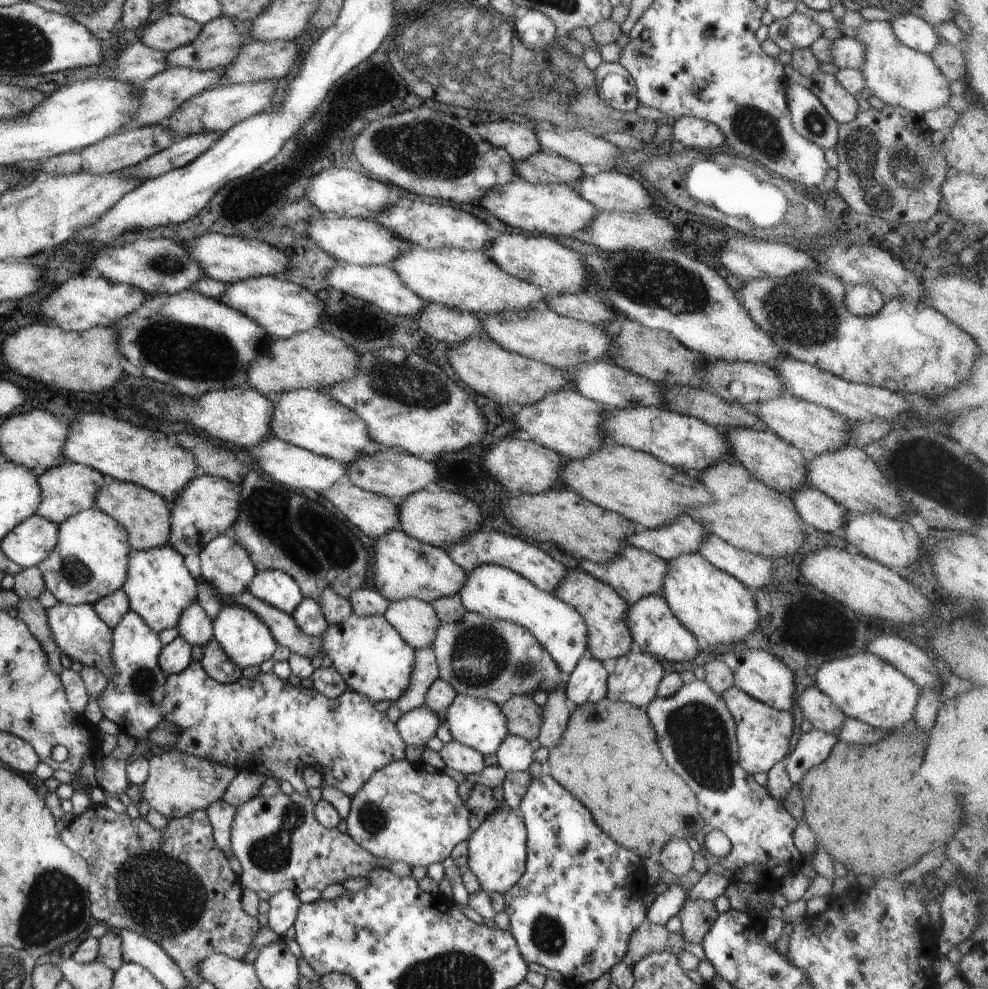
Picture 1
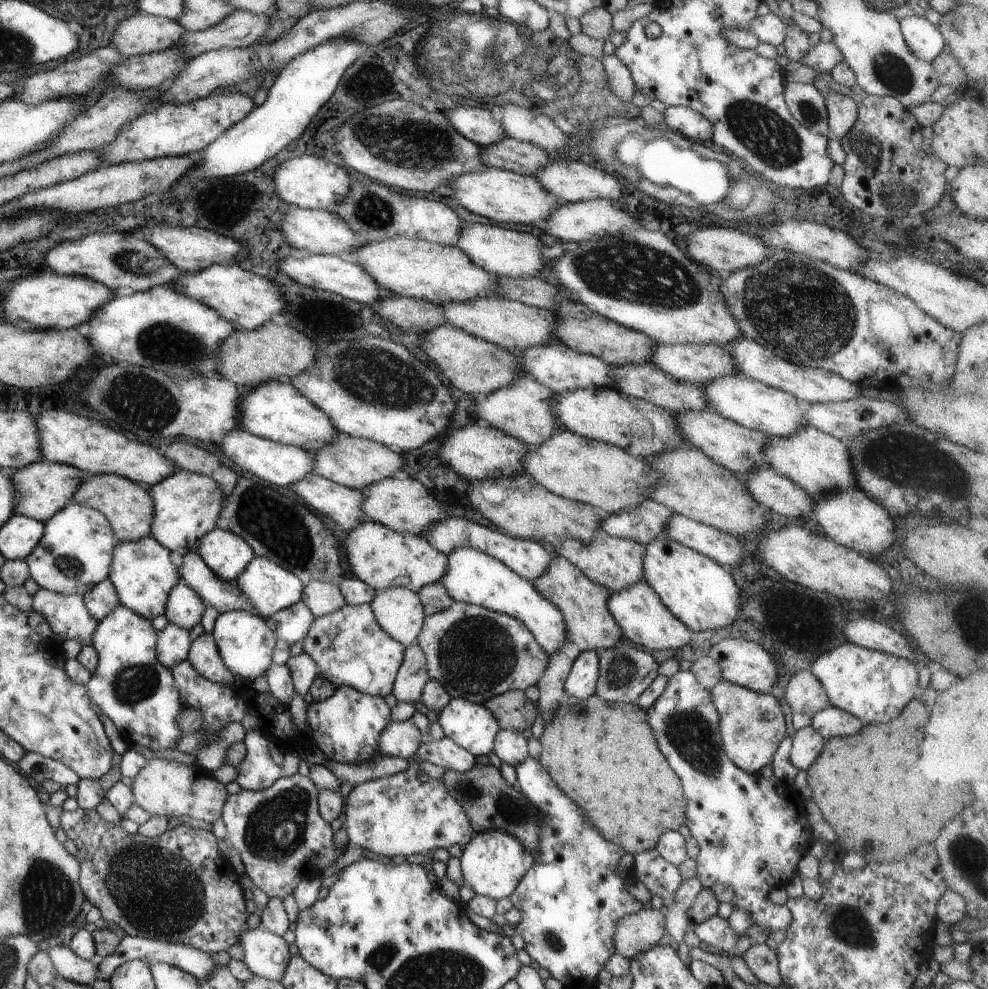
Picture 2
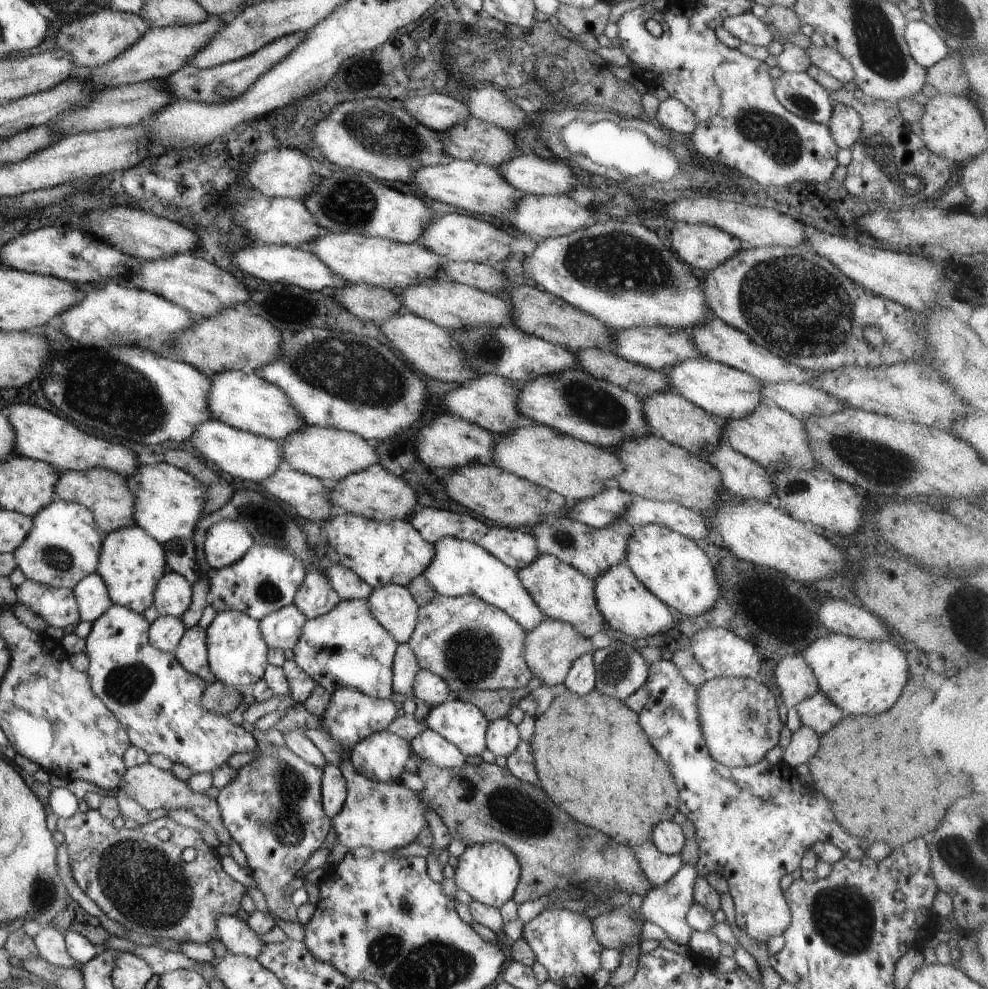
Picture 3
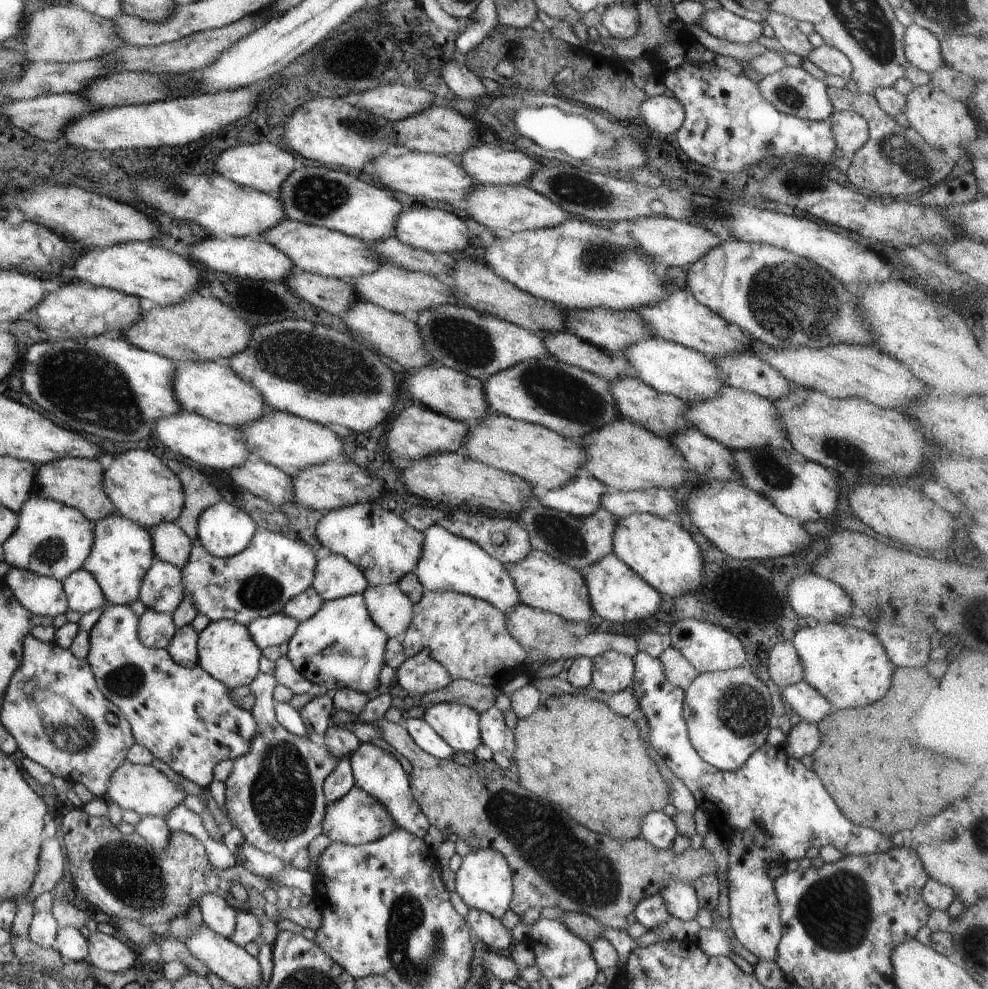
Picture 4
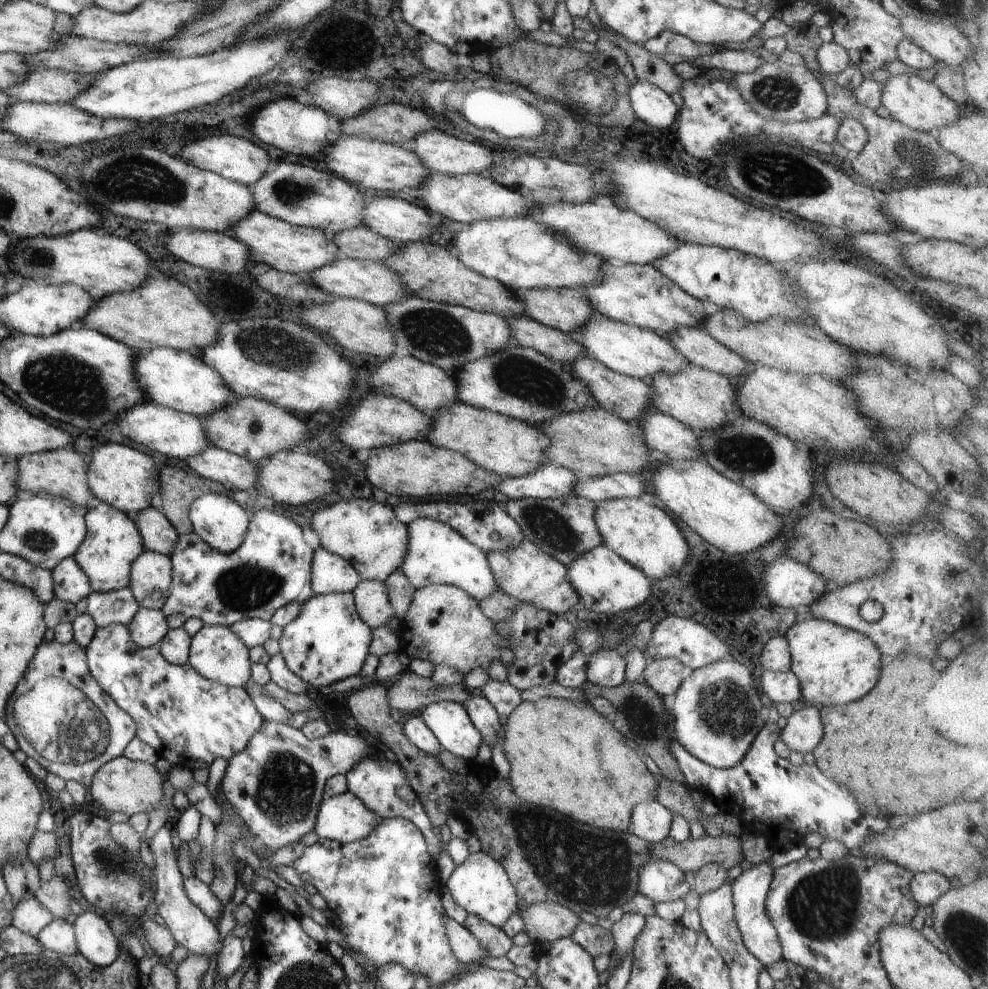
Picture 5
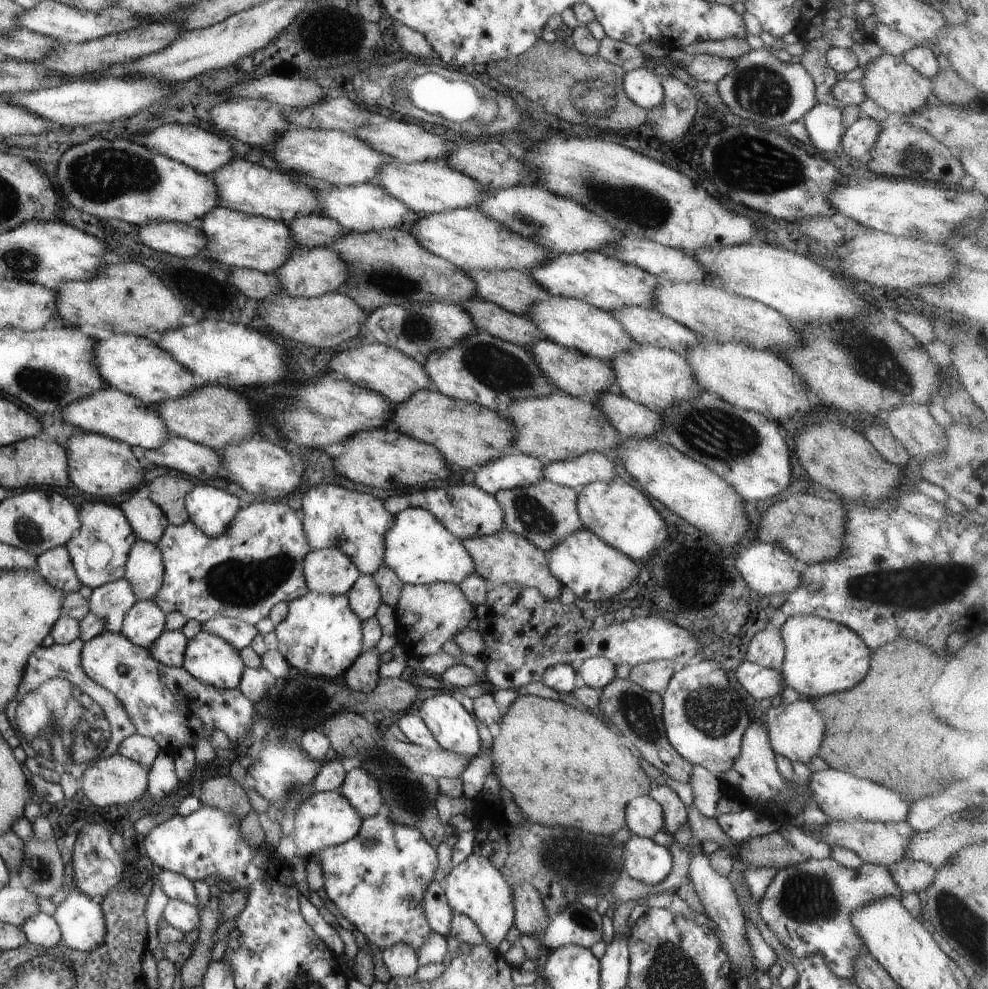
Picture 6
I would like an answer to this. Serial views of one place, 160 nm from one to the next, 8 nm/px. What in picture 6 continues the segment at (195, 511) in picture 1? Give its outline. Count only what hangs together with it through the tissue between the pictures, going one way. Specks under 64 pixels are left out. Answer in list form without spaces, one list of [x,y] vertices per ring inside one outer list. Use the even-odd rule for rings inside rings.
[[[79,432],[68,438],[66,458],[69,460],[69,477],[72,485],[96,498],[122,496],[142,484],[144,470],[138,464],[132,448],[125,442],[98,433]]]

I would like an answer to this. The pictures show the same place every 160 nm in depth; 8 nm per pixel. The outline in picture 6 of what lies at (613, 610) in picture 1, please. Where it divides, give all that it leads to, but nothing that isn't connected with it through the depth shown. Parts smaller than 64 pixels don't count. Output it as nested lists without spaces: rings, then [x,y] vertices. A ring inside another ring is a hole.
[[[506,527],[498,530],[496,534],[464,538],[462,546],[466,548],[466,552],[470,554],[470,558],[474,562],[475,573],[490,584],[508,584],[512,588],[514,586],[518,586],[518,588],[531,587],[546,596],[548,600],[560,597],[563,585],[550,573],[546,553]]]

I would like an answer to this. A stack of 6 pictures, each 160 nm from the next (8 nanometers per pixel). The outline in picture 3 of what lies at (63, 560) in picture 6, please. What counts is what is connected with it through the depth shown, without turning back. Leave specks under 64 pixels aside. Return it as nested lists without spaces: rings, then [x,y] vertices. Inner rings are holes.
[[[98,573],[86,576],[72,591],[78,600],[82,621],[93,623],[113,605],[108,587]]]

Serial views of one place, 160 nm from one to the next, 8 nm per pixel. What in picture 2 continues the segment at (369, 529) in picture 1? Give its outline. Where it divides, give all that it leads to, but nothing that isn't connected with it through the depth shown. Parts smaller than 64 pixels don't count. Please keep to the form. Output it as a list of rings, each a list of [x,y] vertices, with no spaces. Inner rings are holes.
[[[310,473],[289,488],[302,496],[316,514],[334,520],[346,534],[366,520],[361,490],[339,485],[315,473]]]

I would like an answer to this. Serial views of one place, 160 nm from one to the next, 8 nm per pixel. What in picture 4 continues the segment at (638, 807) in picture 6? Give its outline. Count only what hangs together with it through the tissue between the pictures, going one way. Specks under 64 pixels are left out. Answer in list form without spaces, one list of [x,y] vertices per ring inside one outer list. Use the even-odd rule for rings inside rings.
[[[662,811],[648,813],[641,824],[641,837],[658,850],[670,849],[679,835],[673,818]]]

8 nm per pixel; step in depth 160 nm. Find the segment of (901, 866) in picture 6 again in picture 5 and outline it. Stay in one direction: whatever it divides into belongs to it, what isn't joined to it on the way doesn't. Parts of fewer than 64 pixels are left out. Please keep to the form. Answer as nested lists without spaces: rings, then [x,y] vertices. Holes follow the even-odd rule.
[[[928,871],[916,873],[910,881],[910,892],[919,905],[931,907],[945,892],[948,892],[954,882],[943,874]]]

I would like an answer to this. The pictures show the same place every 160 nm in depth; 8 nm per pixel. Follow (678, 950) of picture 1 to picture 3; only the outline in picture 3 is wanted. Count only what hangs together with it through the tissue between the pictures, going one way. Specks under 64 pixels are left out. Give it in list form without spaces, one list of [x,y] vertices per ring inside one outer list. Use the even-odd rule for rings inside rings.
[[[627,907],[602,913],[593,919],[594,932],[599,943],[605,949],[617,951],[642,942],[641,932],[644,923],[644,918],[643,922],[634,920]]]

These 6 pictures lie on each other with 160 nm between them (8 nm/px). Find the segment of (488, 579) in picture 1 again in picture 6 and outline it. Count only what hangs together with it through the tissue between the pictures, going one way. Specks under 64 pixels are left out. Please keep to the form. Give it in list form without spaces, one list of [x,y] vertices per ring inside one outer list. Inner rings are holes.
[[[408,506],[394,515],[392,528],[384,534],[384,565],[406,585],[428,585],[438,582],[460,584],[475,572],[474,562],[462,541],[432,516],[428,510]]]

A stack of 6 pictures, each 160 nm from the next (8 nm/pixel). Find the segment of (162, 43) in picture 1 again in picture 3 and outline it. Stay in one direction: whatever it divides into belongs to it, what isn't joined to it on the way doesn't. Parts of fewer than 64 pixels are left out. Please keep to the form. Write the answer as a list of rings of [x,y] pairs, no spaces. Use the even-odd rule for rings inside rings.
[[[100,9],[93,15],[78,18],[72,24],[64,26],[56,36],[56,44],[68,50],[78,67],[97,67],[117,59],[128,51],[134,43],[141,40],[141,36],[150,27],[152,26],[142,15],[114,9]]]

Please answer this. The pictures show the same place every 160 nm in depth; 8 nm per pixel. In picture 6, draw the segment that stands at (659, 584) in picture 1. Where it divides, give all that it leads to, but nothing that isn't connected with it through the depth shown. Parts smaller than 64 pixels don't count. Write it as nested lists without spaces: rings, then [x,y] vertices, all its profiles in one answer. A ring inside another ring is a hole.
[[[544,477],[524,488],[498,490],[494,492],[494,496],[504,512],[505,527],[516,535],[526,538],[544,553],[552,550],[560,540],[584,528],[576,508],[578,500],[576,489],[555,484]]]

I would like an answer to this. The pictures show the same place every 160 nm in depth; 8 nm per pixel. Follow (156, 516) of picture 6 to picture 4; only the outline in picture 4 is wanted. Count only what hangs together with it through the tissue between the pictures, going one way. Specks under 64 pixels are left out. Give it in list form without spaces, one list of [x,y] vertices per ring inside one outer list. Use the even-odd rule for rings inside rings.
[[[161,523],[150,535],[156,558],[181,569],[188,564],[193,541],[176,523]]]

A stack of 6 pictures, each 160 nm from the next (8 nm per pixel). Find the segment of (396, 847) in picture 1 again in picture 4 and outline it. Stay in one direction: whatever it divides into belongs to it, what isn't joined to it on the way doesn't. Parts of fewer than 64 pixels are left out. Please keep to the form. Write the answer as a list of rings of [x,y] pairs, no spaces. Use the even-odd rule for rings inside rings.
[[[354,721],[343,726],[330,725],[322,736],[311,733],[309,738],[327,748],[338,760],[349,758],[351,752],[358,748],[361,743],[359,738],[352,732],[352,726],[354,725]],[[356,785],[340,800],[327,803],[322,826],[323,834],[326,834],[330,840],[337,843],[346,843],[347,845],[363,845],[377,841],[398,827],[386,805]]]

